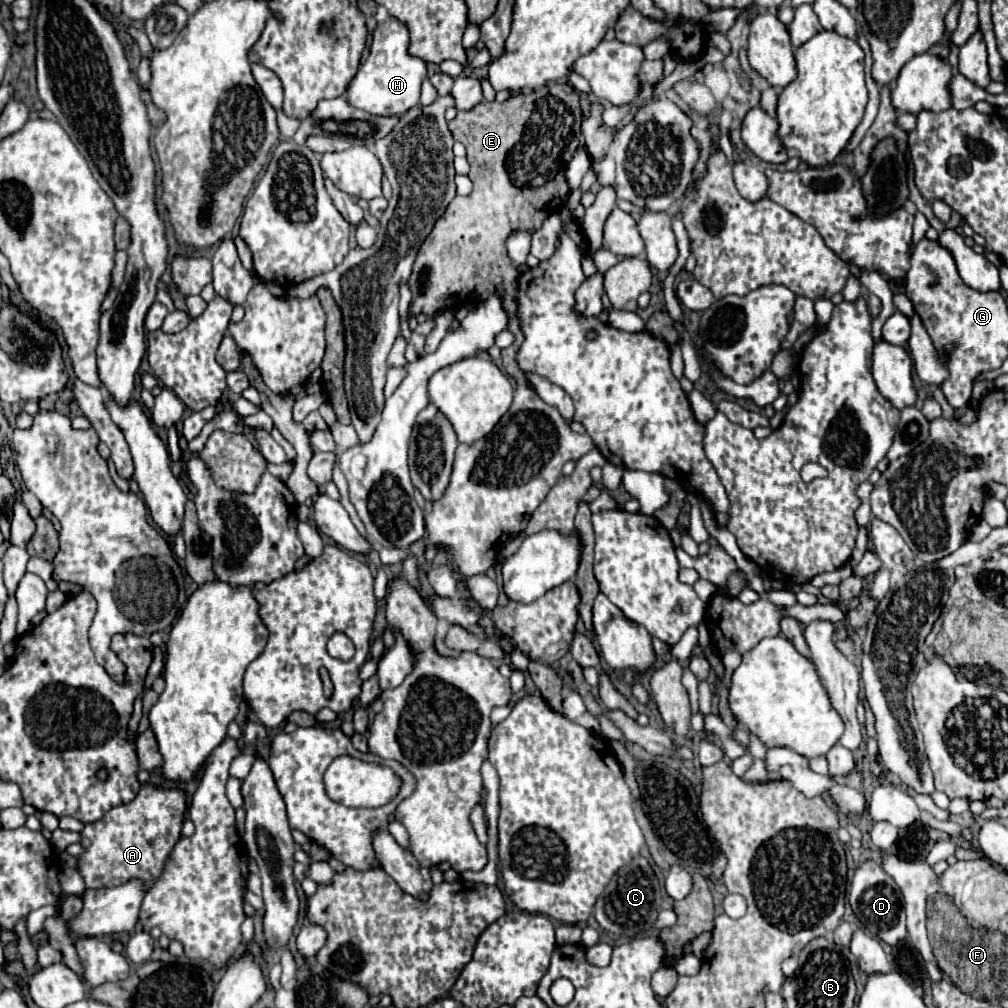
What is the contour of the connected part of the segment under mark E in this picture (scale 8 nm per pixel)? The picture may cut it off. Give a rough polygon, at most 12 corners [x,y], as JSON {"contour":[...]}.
{"contour":[[570,84],[448,122],[474,192],[422,242],[410,312],[500,296],[506,238],[564,206]]}

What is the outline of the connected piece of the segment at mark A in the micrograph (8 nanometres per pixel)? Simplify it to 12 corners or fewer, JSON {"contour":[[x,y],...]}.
{"contour":[[144,784],[80,832],[86,888],[148,892],[182,838],[186,792]]}

